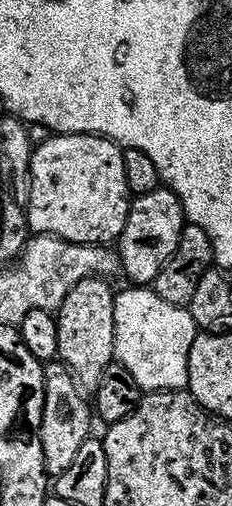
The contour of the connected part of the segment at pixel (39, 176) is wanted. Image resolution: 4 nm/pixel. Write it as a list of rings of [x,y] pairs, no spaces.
[[[55,135],[47,137],[43,144],[36,146],[31,152],[31,173],[29,176],[29,203],[31,199],[31,212],[27,219],[31,222],[32,232],[46,233],[49,236],[55,236],[66,243],[73,244],[98,244],[111,245],[116,241],[122,240],[123,230],[129,221],[131,204],[133,202],[133,192],[129,181],[127,180],[127,156],[124,148],[120,147],[112,139],[104,139],[101,135]]]

